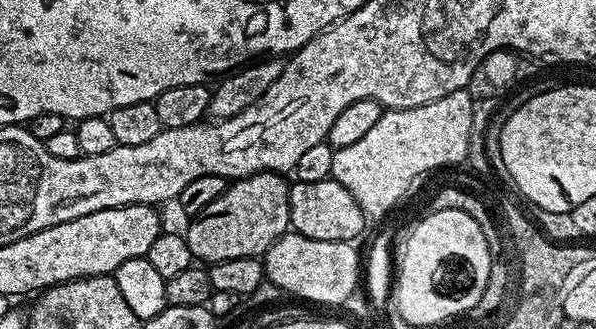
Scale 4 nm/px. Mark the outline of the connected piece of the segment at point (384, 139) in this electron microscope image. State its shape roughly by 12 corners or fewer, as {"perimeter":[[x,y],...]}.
{"perimeter":[[466,89],[384,109],[331,177],[366,217],[415,178],[468,161]]}

